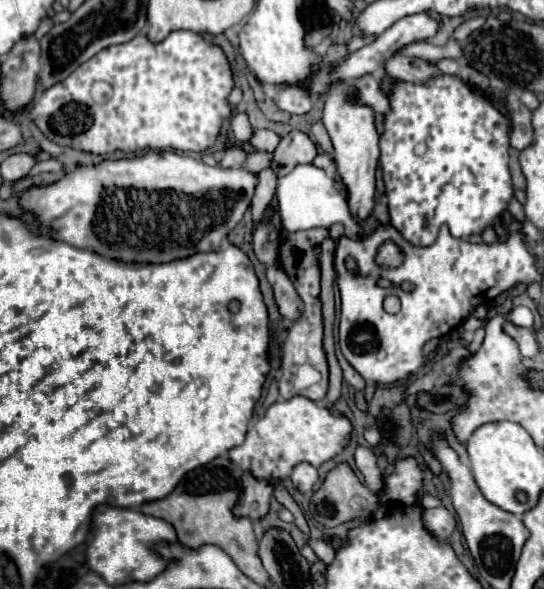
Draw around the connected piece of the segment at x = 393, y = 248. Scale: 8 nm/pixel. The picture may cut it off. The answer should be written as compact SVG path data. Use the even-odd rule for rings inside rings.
M386 242L386 244L380 246L376 260L378 260L378 264L382 264L386 268L394 268L394 266L398 266L402 262L402 252L400 252L400 248L396 244Z

